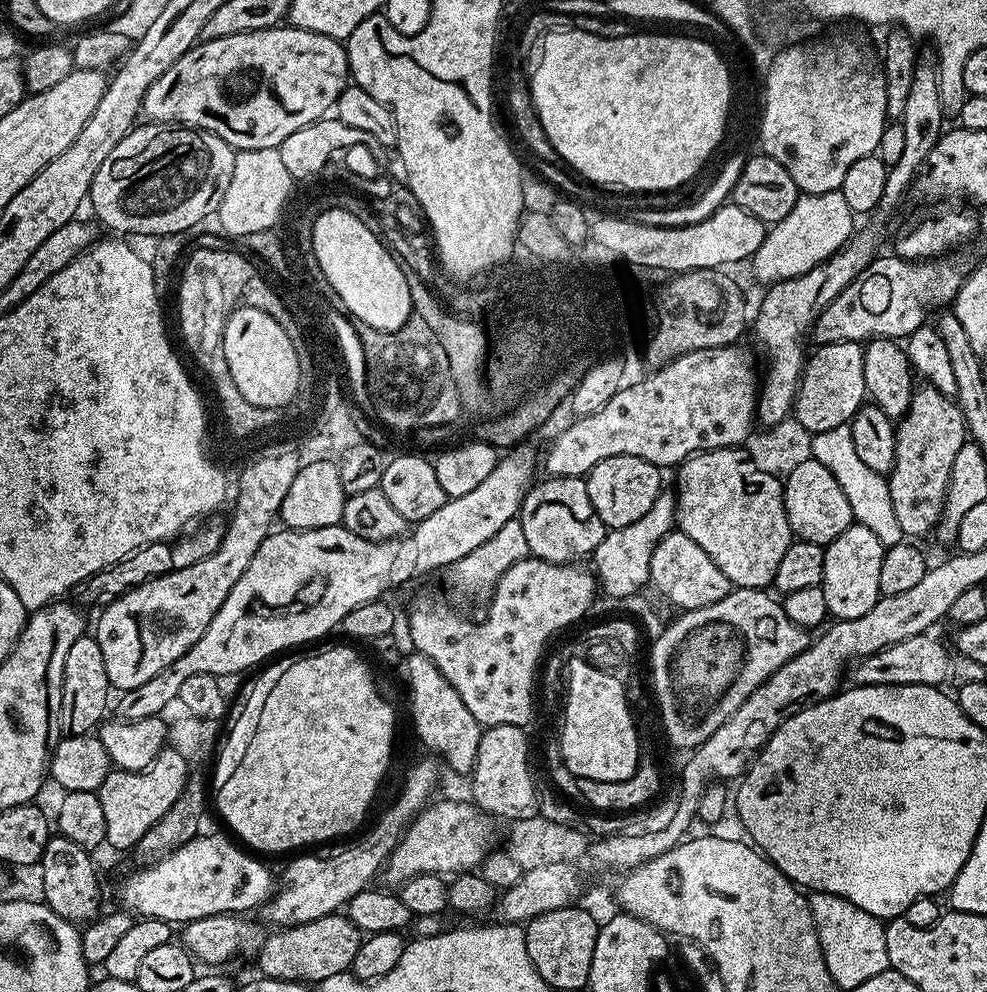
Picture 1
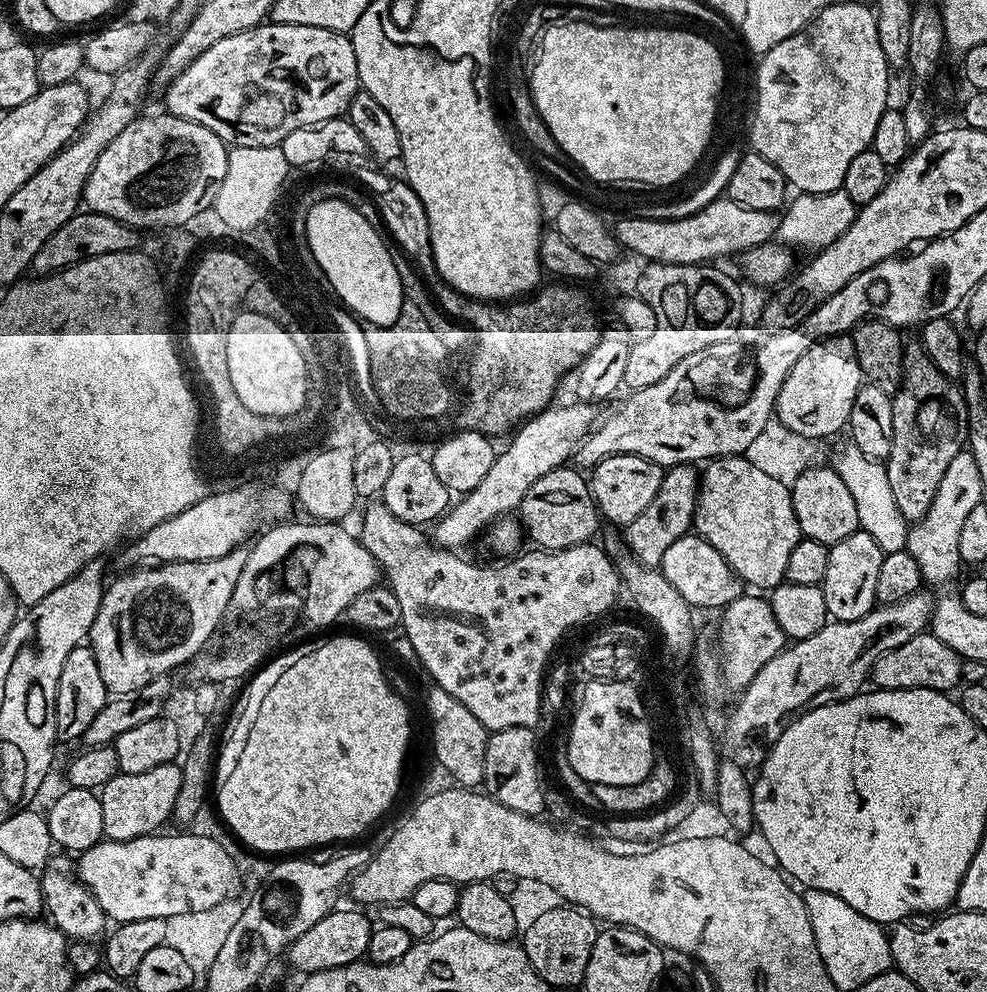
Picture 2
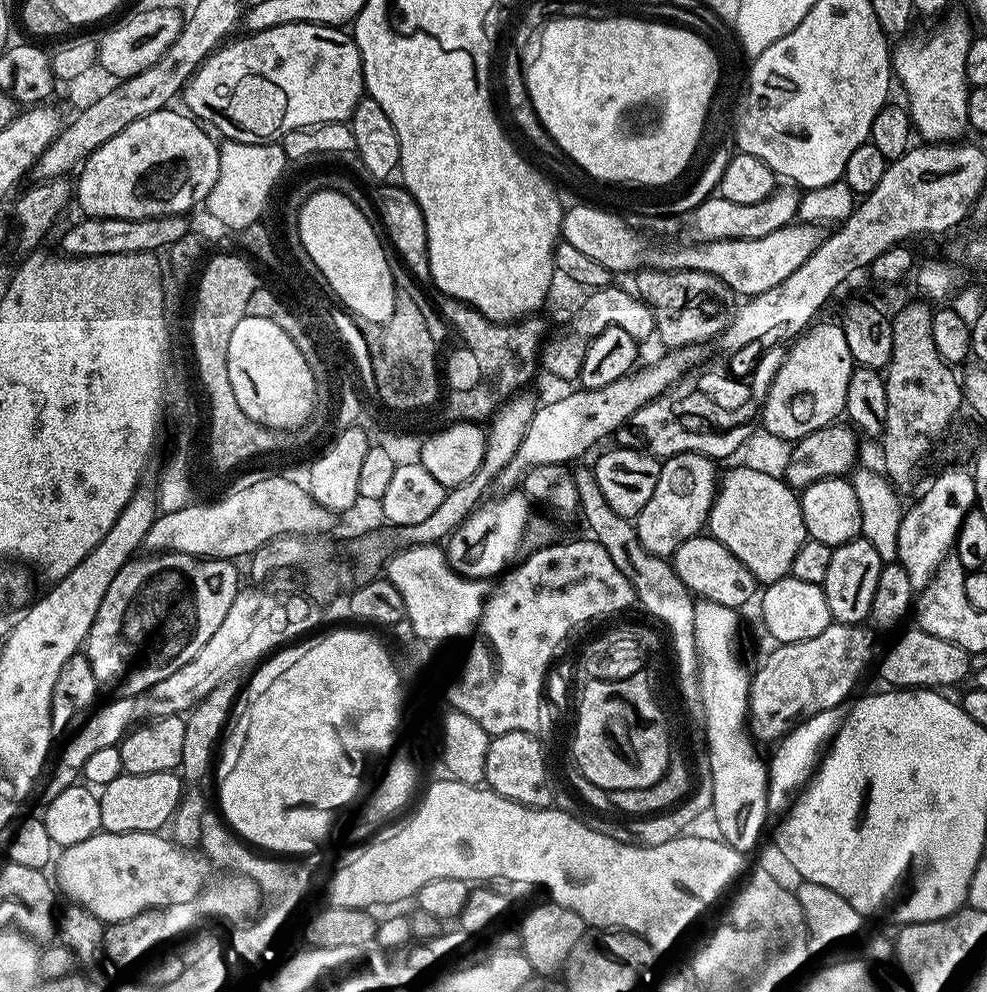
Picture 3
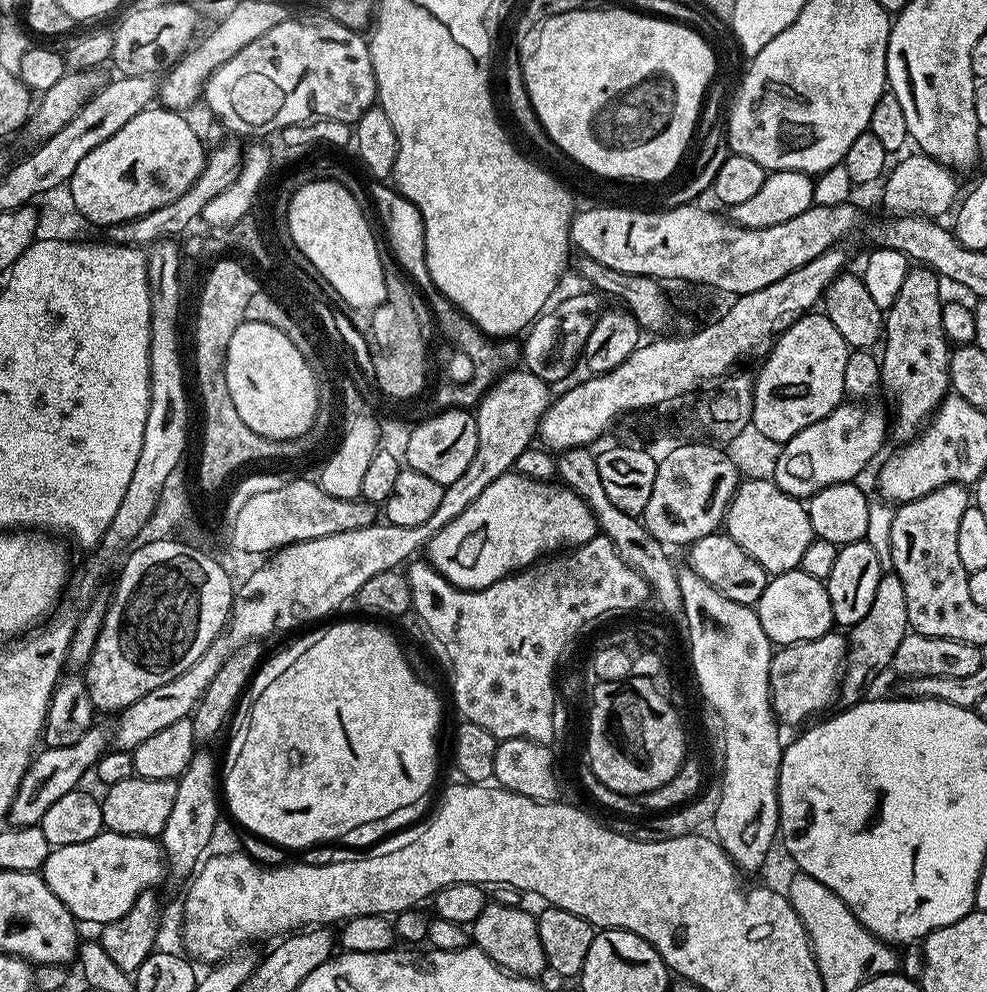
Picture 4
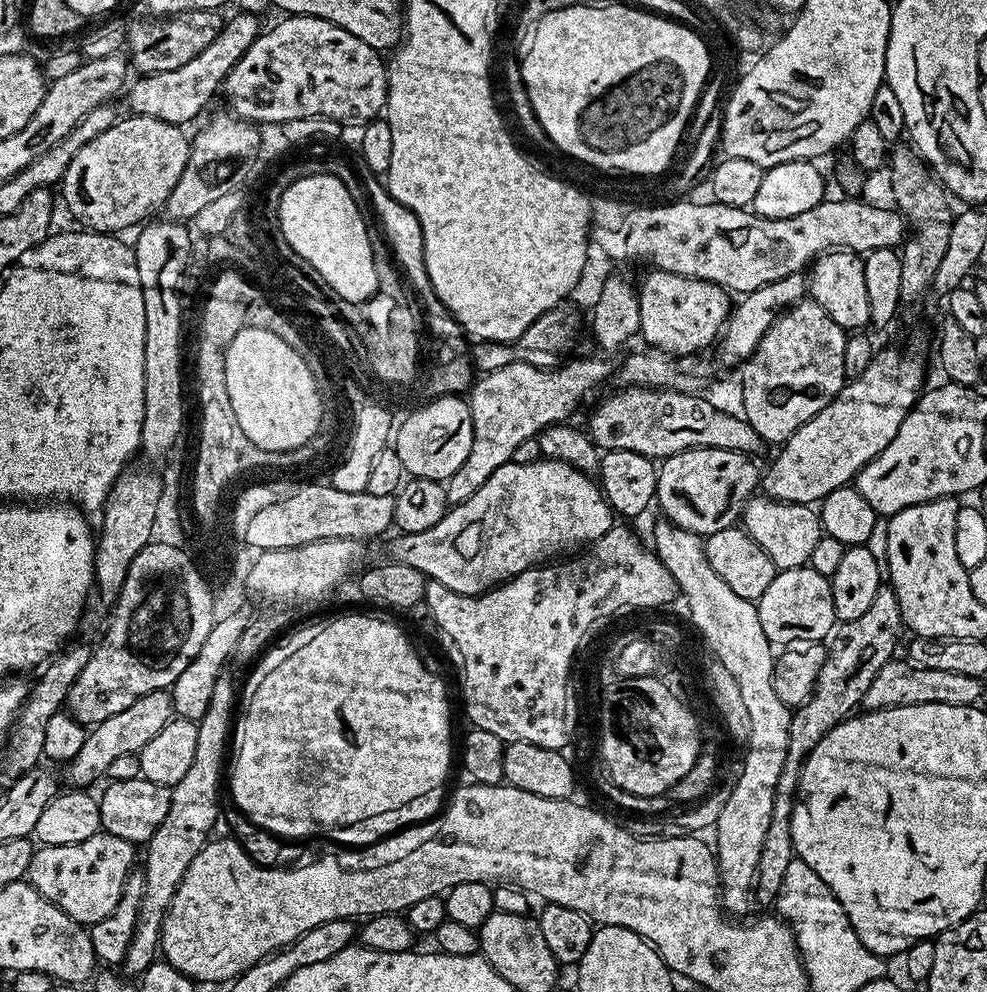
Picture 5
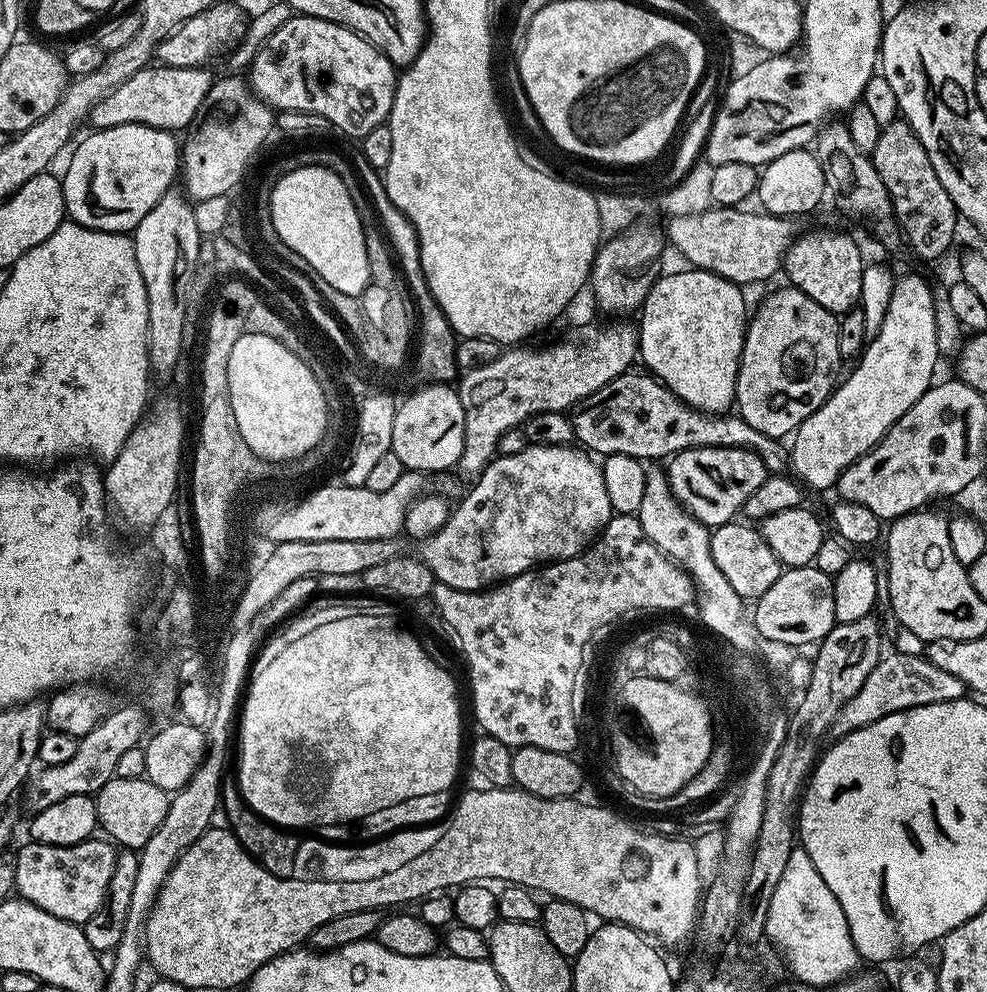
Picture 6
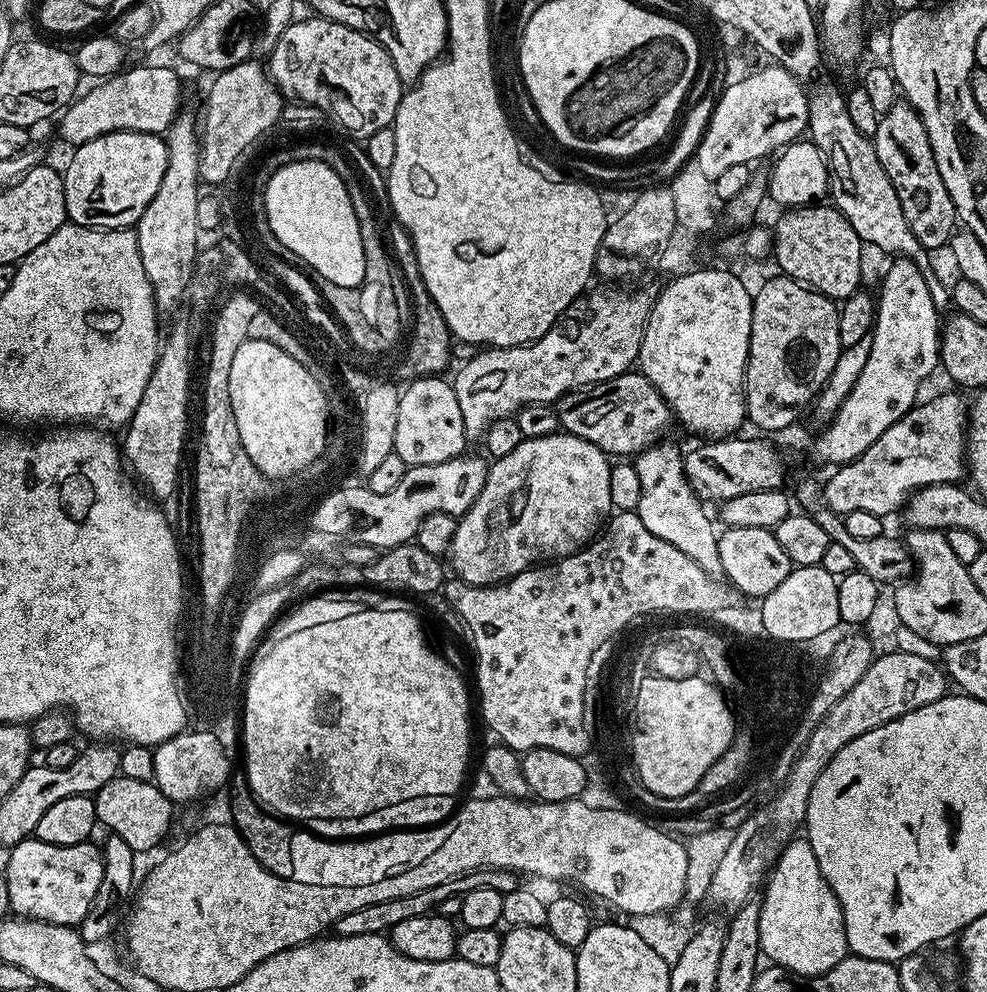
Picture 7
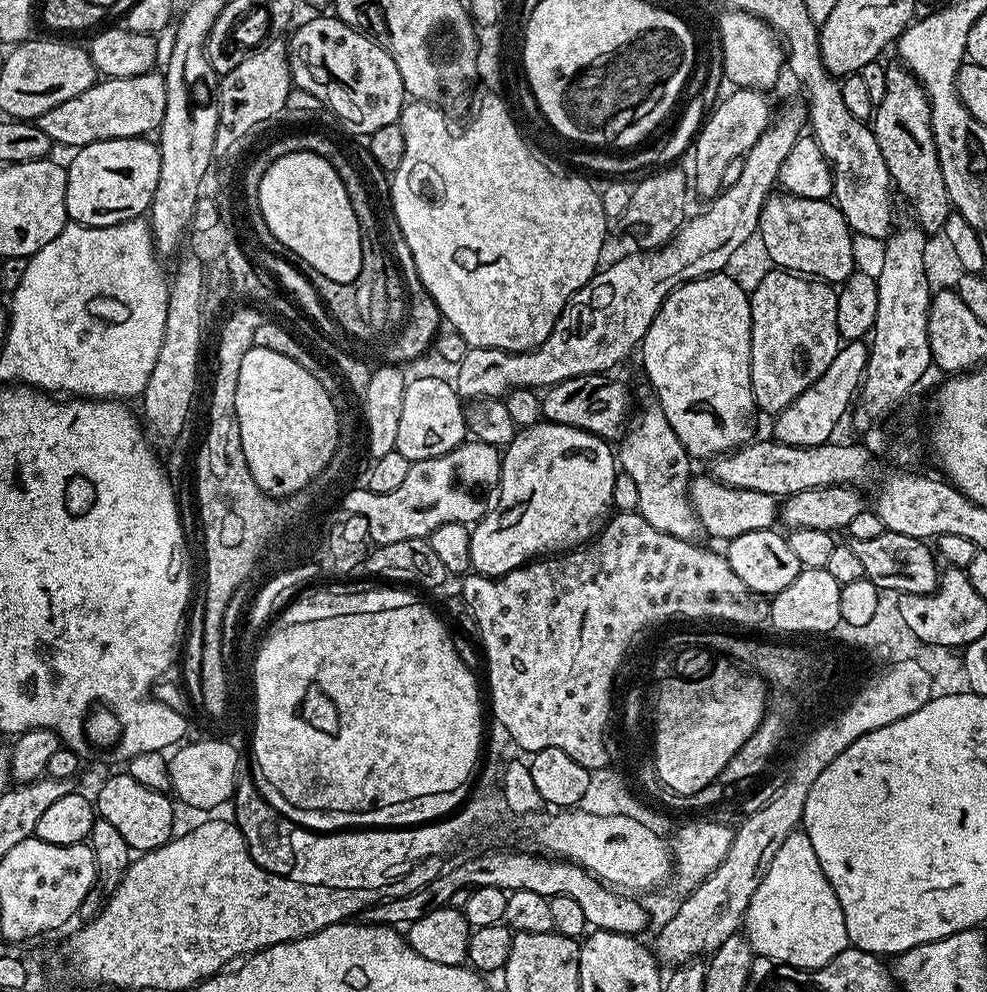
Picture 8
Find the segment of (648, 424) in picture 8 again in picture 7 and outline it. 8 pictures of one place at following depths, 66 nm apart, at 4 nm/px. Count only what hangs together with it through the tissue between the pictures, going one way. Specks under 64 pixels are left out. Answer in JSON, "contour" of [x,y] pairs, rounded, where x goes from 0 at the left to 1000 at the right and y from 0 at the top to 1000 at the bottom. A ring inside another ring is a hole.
{"contour":[[[670,447],[647,457],[642,467],[646,476],[646,486],[650,490],[650,502],[646,502],[643,516],[650,522],[650,530],[659,538],[667,538],[671,546],[687,550],[695,563],[703,563],[715,579],[728,582],[732,578],[732,567],[727,563],[727,532],[721,529],[714,509],[697,488],[693,477],[692,455],[688,456],[681,448]],[[670,451],[670,452],[669,452]],[[713,511],[713,512],[712,512]]]}

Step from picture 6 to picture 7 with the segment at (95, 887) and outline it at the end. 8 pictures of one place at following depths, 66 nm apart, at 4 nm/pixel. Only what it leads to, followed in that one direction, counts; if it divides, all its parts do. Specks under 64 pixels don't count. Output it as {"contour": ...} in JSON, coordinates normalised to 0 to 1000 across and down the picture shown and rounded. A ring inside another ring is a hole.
{"contour":[[[29,845],[13,852],[7,863],[8,872],[2,875],[2,881],[6,885],[6,897],[10,899],[8,914],[17,924],[70,933],[79,933],[83,925],[87,925],[87,917],[91,917],[95,901],[99,901],[99,893],[103,893],[105,884],[105,860],[98,852],[96,855],[93,849],[86,849],[75,853],[59,853]]]}

